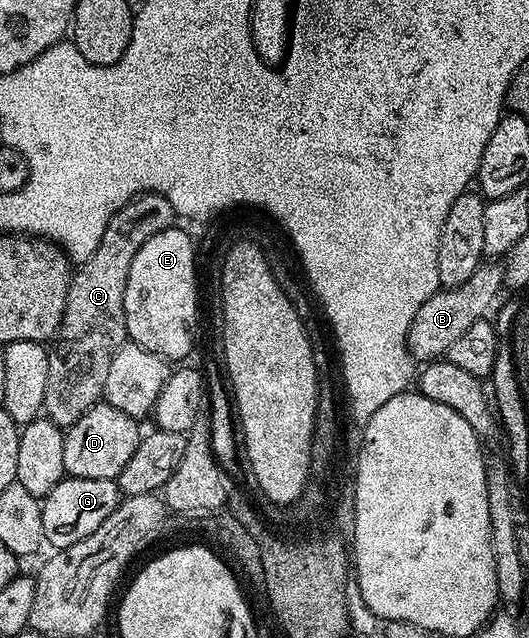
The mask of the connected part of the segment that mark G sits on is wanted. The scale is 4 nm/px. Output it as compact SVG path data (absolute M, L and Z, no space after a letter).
M64 477L41 501L44 542L54 550L63 550L83 540L119 507L122 499L123 495L116 480Z

